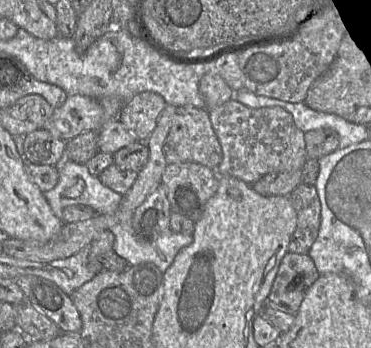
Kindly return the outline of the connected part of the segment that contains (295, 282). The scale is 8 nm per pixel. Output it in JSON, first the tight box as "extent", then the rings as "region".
{"extent":[268,252,318,315],"region":[[[288,252],[279,267],[268,296],[268,304],[295,315],[306,290],[318,279],[313,259],[308,254]]]}

